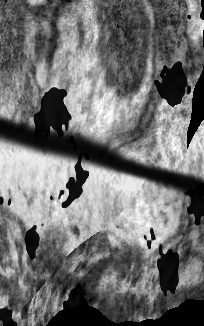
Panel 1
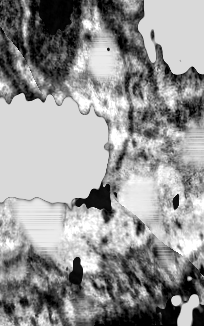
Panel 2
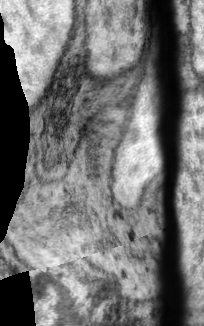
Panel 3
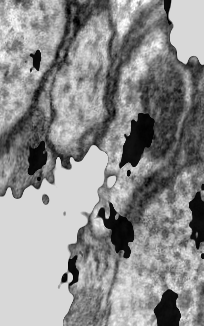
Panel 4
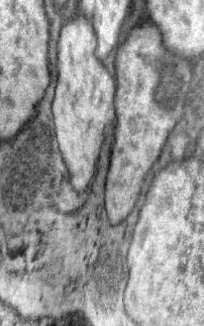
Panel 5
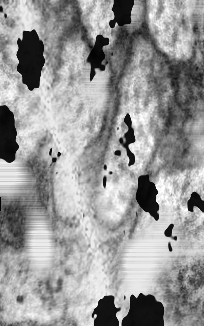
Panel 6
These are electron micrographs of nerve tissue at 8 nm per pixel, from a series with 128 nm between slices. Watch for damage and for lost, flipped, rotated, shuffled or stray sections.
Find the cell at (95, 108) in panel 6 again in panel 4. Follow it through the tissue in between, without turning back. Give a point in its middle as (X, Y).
(80, 88)

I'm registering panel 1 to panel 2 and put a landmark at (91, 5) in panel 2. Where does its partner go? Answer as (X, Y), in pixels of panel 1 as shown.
(90, 38)

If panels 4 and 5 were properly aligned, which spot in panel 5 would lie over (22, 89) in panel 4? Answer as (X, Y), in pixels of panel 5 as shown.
(24, 73)

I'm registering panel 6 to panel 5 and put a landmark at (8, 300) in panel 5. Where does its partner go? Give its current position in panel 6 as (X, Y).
(3, 307)

